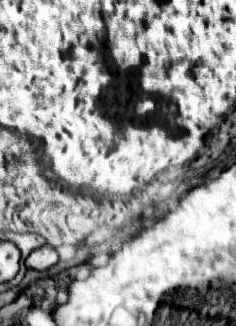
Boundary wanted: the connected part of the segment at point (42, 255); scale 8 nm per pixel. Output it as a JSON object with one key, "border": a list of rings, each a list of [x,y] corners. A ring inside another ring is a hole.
{"border":[[[44,244],[42,248],[36,248],[28,258],[26,258],[26,266],[32,270],[48,270],[50,266],[54,266],[58,262],[58,252]]]}

